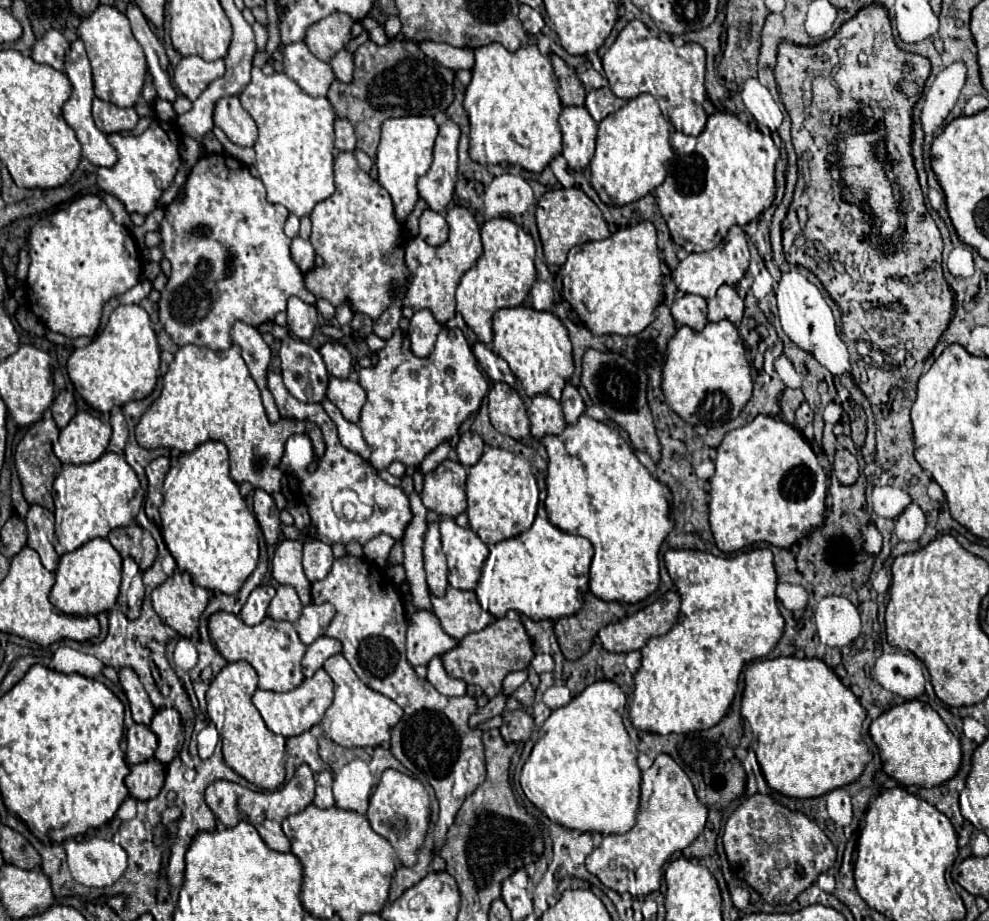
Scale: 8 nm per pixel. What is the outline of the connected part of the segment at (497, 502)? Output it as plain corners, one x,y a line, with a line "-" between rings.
487,448
467,474
467,504
469,528
485,544
497,544
529,530
539,504
539,488
529,460
503,448

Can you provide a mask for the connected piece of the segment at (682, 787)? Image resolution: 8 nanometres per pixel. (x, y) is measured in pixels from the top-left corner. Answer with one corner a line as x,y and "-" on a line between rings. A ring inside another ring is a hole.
659,754
653,766
643,772
641,806
637,814
637,824
627,834
603,836
603,844
587,856
587,870
595,874
607,888
619,894
629,892
633,898
645,898
647,894
659,890
661,878
663,878
663,866
671,858
671,854
687,848
703,832
705,820
707,820
707,806
697,800
689,776
669,754

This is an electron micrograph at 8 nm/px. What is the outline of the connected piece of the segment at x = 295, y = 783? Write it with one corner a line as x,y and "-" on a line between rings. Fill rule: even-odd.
307,764
299,766
295,776
285,786
281,786
281,788
277,788
273,792
251,790
251,788
245,788
241,784
227,782
227,780
217,780
217,782
209,784
207,792
205,792
207,806
213,810
213,814
225,826
235,826
241,820
249,820
257,828
257,832
263,838
263,842
271,850
277,850
277,852
289,852
289,848
291,848
289,838
281,830
281,822
287,816
305,810
305,806
313,802
313,796
315,796
315,774
313,774
313,770

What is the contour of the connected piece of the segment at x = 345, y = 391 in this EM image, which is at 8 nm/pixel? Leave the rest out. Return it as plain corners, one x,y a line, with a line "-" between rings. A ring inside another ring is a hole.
331,378
327,398
341,410
341,414
349,422
359,422
361,408
365,404
365,390
361,388
359,382
349,380
349,378
347,380

